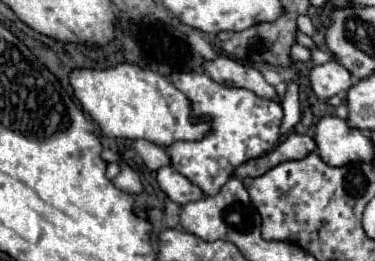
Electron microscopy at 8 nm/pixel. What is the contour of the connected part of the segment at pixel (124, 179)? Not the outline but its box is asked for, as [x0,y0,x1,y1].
[113,161,143,195]

